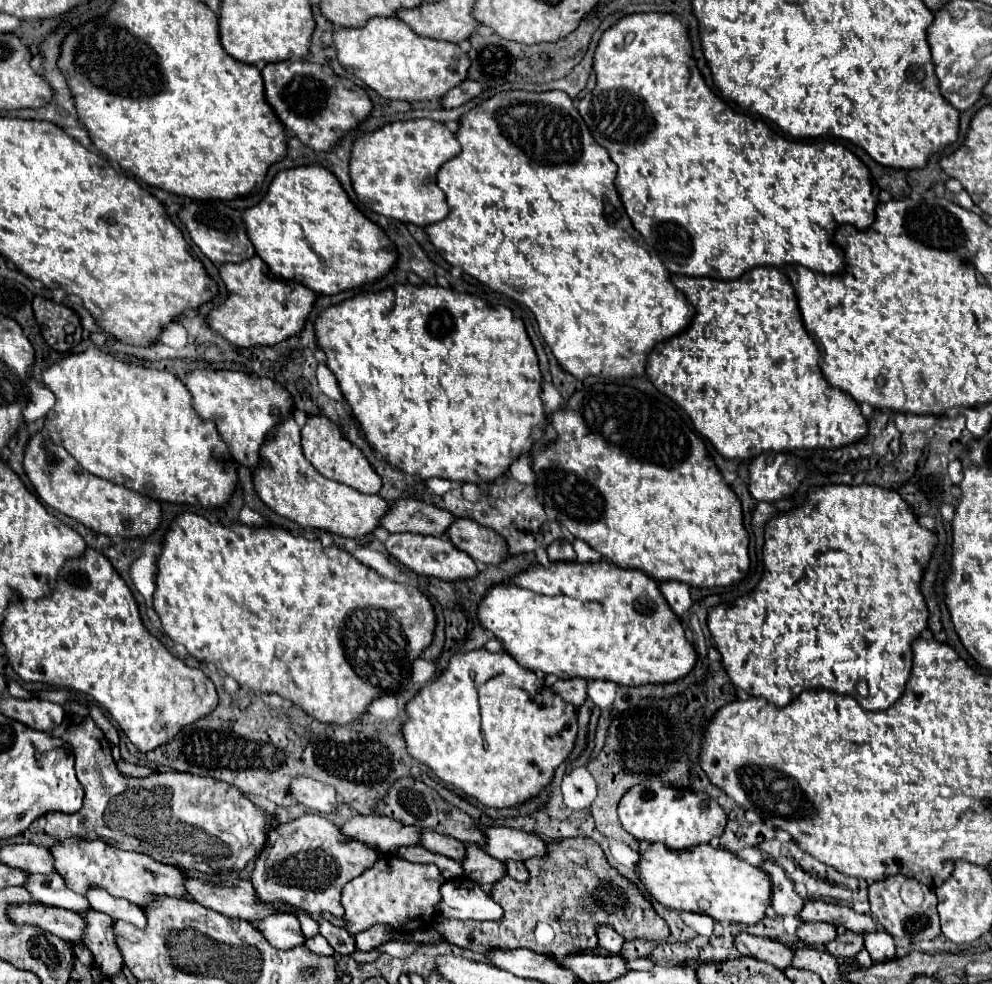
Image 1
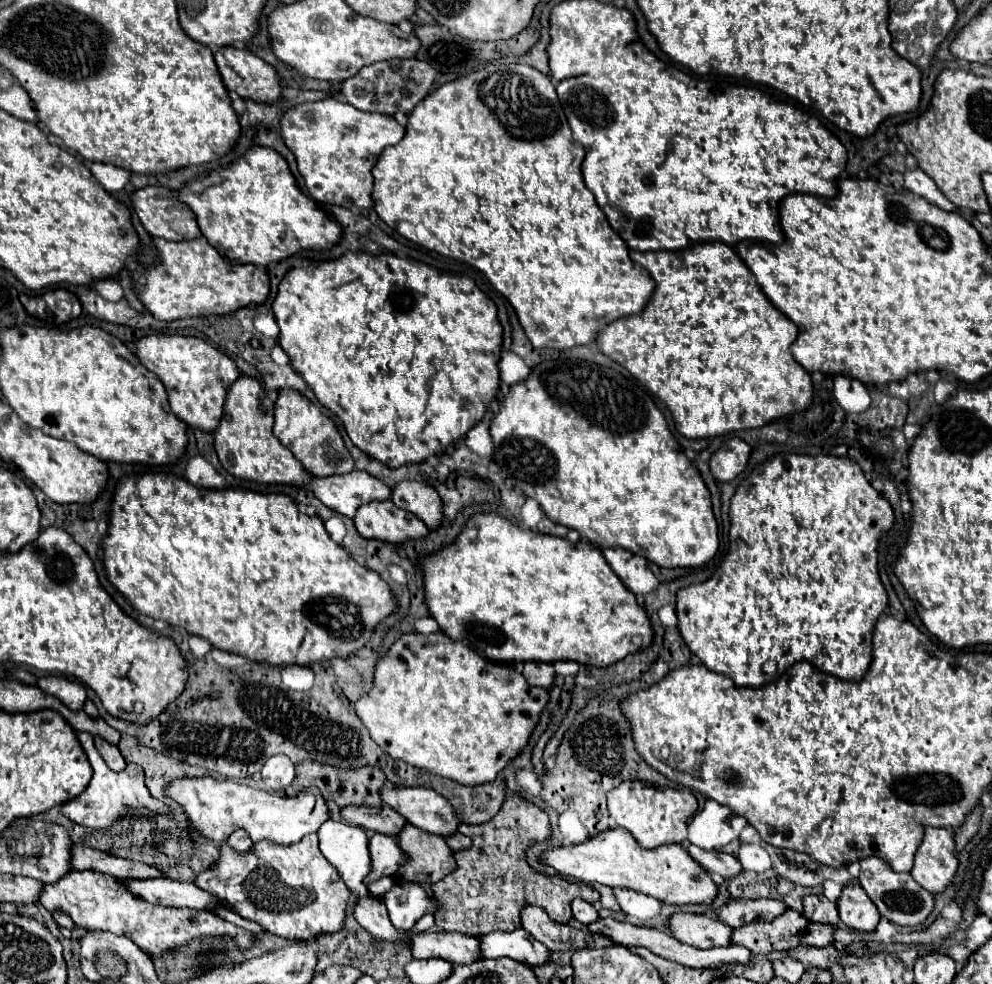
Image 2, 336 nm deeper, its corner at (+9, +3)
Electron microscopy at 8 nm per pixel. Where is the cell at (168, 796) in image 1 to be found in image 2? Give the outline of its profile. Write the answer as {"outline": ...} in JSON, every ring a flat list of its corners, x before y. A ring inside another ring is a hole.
{"outline":[[77,733,77,739,79,739,81,747,85,749,87,759,89,759,89,763,93,767,93,779,79,797,67,801,61,807,61,813,67,819,71,819,77,825,89,827,89,829,109,829,111,825,119,823,125,815,129,815,129,811,139,811,139,809,147,809,147,811,151,811,151,813,155,813,159,817,165,817,165,819,173,817,173,811,171,811,169,805,165,805,159,799,151,797,149,789,145,787,143,769,137,763,129,763,121,773,115,773,105,765,103,757,97,753,97,749,93,745,93,737,89,733]]}

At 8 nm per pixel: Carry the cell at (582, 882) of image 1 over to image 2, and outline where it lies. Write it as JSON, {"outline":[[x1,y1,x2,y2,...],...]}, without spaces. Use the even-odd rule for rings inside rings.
{"outline":[[509,793,503,801,501,811,487,823,483,825,467,825,461,823,459,825,459,833,467,835,473,839,473,845,469,851,457,851,455,859,457,859,457,869,447,875,445,879,441,879,439,883,431,885,431,893,435,899,441,901,441,909,435,913,435,925,441,931,457,931,457,933,465,933,465,935,487,935,493,931,515,931,521,927,521,909,527,905,537,905,543,907,549,917,557,923,569,923,571,915,571,901,581,897,589,903,599,901,599,893,585,885,585,883,569,883,565,881,561,875,545,875,535,871,531,865,527,865,527,857,525,851,533,845,533,843,541,843,551,839,551,823,549,817,543,809,539,809,537,805,533,805,531,801,527,801,525,797,521,797,519,793]]}

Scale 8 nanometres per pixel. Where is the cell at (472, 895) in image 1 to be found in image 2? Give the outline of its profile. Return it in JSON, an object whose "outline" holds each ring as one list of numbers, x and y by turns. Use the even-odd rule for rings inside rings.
{"outline":[[399,881,383,899,393,925,403,931,409,931,423,915,435,913,439,909,439,901,417,883,401,885]]}

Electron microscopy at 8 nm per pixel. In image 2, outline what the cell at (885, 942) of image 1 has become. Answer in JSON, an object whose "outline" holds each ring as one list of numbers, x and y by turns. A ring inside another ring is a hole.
{"outline":[[857,883,843,887,843,895,837,901,837,909,841,921,855,931,875,931,881,919,873,901,867,897,867,893,863,893,863,887]]}

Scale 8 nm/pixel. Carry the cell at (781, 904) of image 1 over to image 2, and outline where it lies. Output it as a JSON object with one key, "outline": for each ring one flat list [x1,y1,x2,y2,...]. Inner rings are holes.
{"outline":[[689,845,687,851,689,851,691,857,695,857,695,861,699,861,699,865,703,865,707,871,719,873,719,875,725,877,725,879,733,879,733,877,737,877,737,875,743,871,741,863,739,863,733,855,727,855,727,853,721,853,721,851,709,853,709,851,703,851,703,849,695,849,695,845]]}

